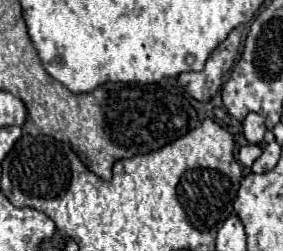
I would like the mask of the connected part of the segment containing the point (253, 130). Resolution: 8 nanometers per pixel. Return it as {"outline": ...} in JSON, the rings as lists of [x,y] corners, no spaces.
{"outline":[[[249,113],[243,121],[243,135],[253,145],[261,143],[263,135],[265,135],[265,119],[257,113]]]}

